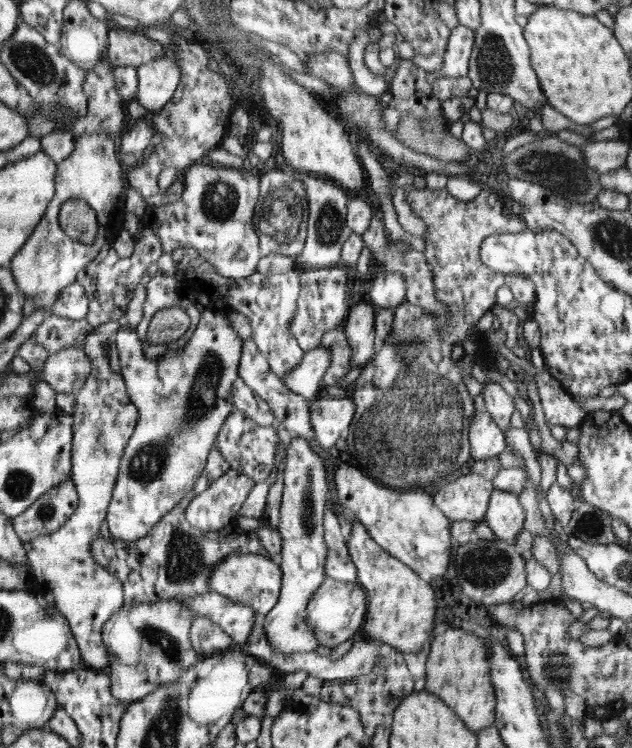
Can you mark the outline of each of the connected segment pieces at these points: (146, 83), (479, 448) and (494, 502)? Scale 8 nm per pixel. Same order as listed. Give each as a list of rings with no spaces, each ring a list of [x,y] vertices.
[[[167,54],[152,61],[146,60],[144,65],[137,68],[137,74],[138,91],[134,99],[150,112],[168,104],[182,76],[178,64]]]
[[[484,408],[476,412],[469,426],[469,437],[471,438],[472,458],[475,461],[484,458],[494,458],[504,452],[504,434],[498,423]]]
[[[496,489],[487,508],[487,517],[483,521],[490,526],[496,537],[515,545],[516,536],[525,524],[524,506],[514,492],[502,492]]]

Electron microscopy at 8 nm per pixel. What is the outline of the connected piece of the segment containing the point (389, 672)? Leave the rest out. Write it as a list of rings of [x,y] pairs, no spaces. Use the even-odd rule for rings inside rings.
[[[401,653],[378,655],[373,667],[374,673],[360,676],[349,681],[346,679],[332,679],[323,682],[323,688],[318,698],[323,702],[350,706],[359,712],[361,722],[376,722],[376,729],[388,729],[393,724],[393,713],[404,698],[414,693],[414,678],[408,670]]]

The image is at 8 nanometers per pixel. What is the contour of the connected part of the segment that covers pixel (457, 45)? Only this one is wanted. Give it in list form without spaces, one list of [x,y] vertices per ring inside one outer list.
[[[458,23],[449,36],[442,67],[428,73],[428,83],[432,84],[435,78],[440,77],[464,78],[467,76],[474,42],[475,31]]]

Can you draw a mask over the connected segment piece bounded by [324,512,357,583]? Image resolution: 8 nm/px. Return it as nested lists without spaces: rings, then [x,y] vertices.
[[[333,512],[324,517],[324,526],[327,527],[327,545],[330,547],[328,562],[324,572],[328,578],[340,583],[354,583],[356,580],[356,565],[352,564],[348,546],[340,534],[339,518]]]

